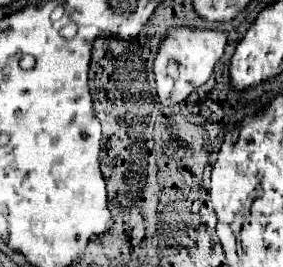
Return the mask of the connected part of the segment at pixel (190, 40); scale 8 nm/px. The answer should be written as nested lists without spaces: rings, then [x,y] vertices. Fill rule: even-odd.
[[[172,27],[168,31],[168,37],[162,41],[160,53],[154,61],[158,101],[166,107],[186,101],[192,91],[202,87],[210,79],[214,65],[224,55],[224,47],[226,47],[226,35],[220,31]]]

